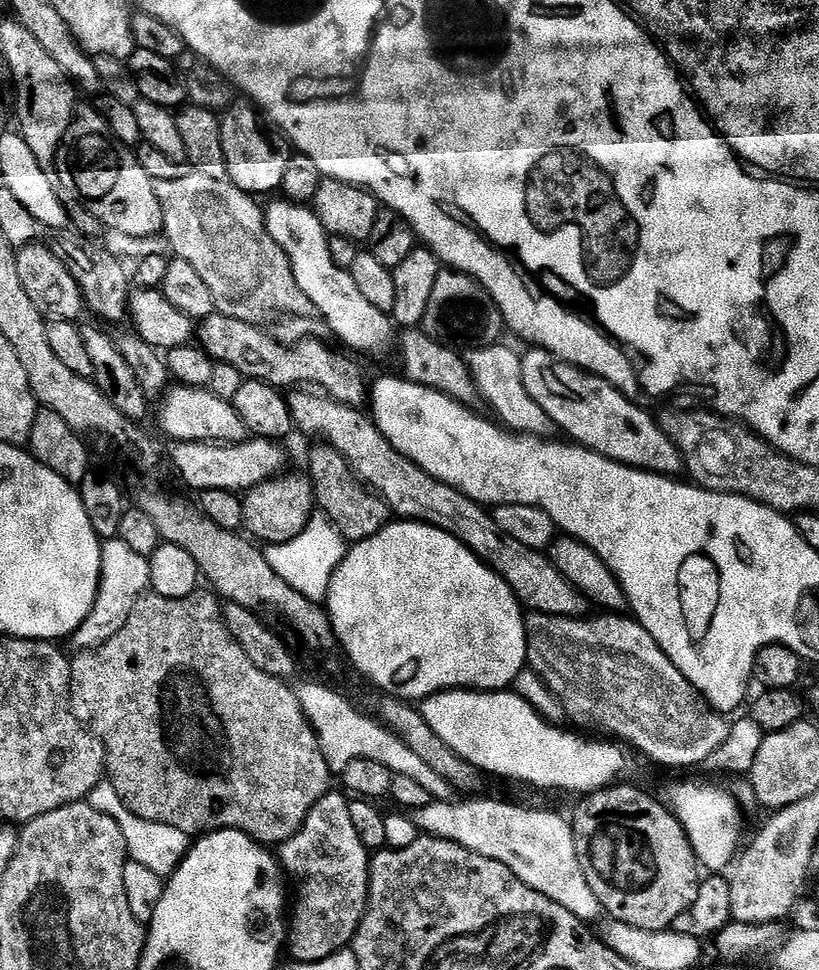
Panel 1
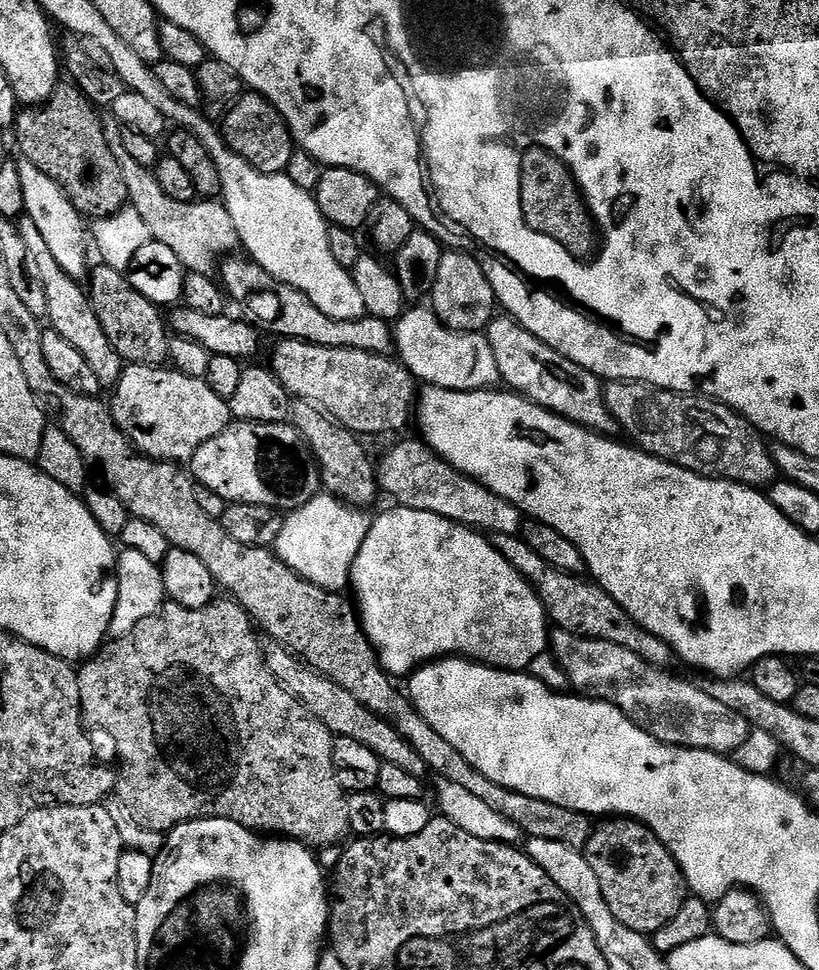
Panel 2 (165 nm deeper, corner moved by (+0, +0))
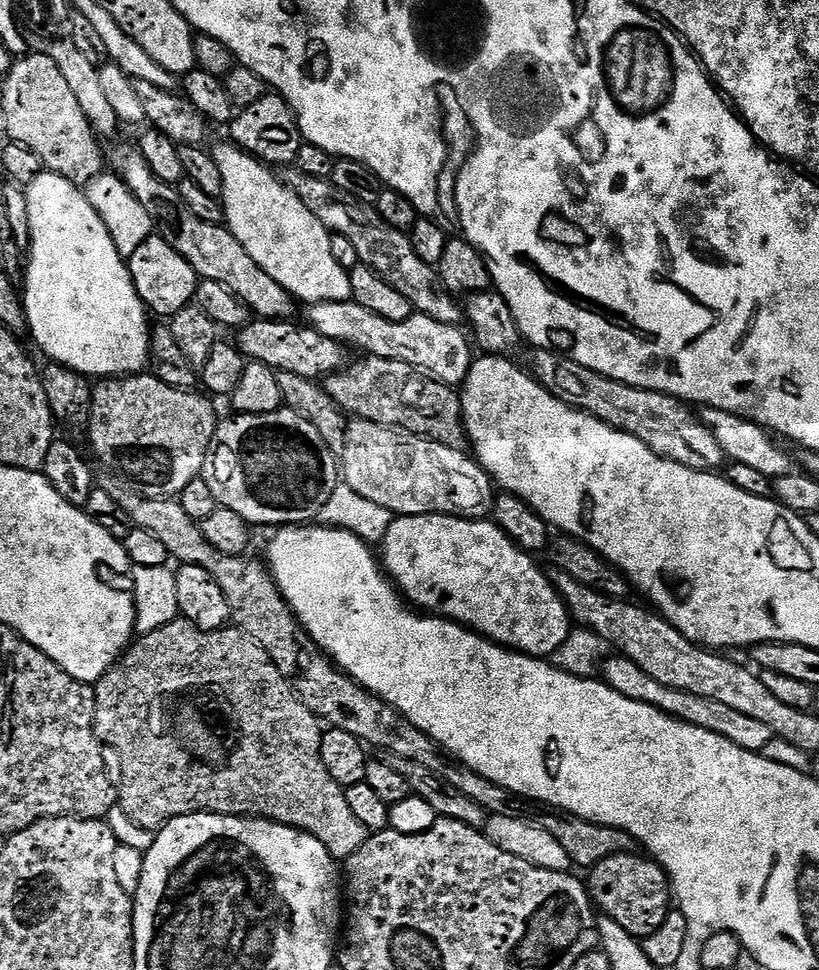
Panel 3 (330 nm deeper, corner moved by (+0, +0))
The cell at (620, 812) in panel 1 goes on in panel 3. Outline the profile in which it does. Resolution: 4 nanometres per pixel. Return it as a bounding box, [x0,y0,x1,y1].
[586,851,674,938]

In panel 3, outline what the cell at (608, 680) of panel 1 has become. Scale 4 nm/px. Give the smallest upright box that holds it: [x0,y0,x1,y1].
[602,655,774,753]

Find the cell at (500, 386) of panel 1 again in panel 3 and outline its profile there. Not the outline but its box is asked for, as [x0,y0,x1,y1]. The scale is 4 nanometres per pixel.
[306,299,473,385]

